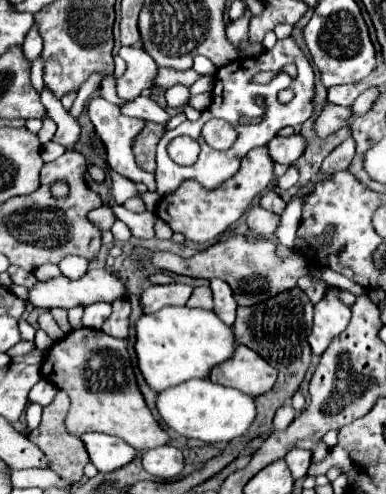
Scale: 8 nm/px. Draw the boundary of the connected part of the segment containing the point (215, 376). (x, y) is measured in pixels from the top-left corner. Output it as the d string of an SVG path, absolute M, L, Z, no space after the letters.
M236 344L236 354L232 360L216 366L210 374L212 382L238 388L250 396L270 392L276 384L276 378L276 368L272 368L260 354L242 344Z

